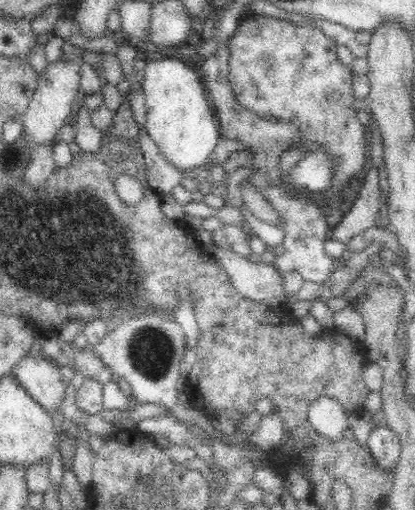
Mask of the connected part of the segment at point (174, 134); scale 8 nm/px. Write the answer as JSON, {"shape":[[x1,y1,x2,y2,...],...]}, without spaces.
{"shape":[[167,58,146,62,140,79,145,95,144,126,165,160,180,171,207,164,221,135,197,72,188,62]]}

